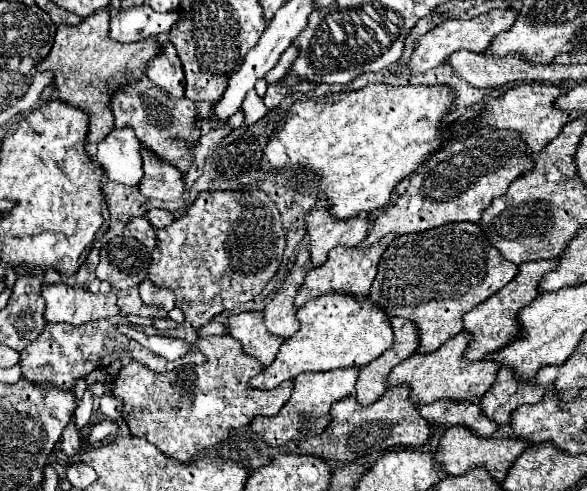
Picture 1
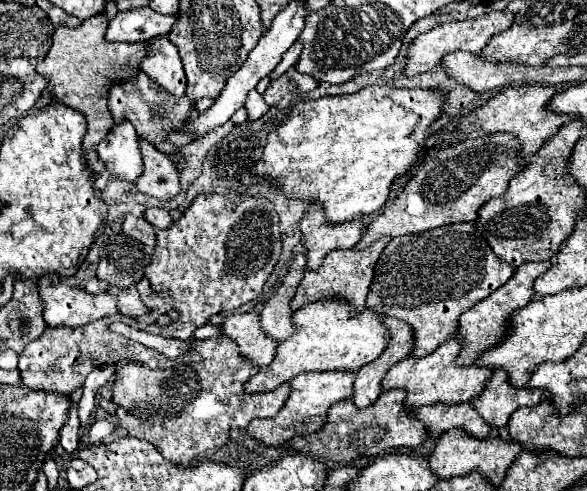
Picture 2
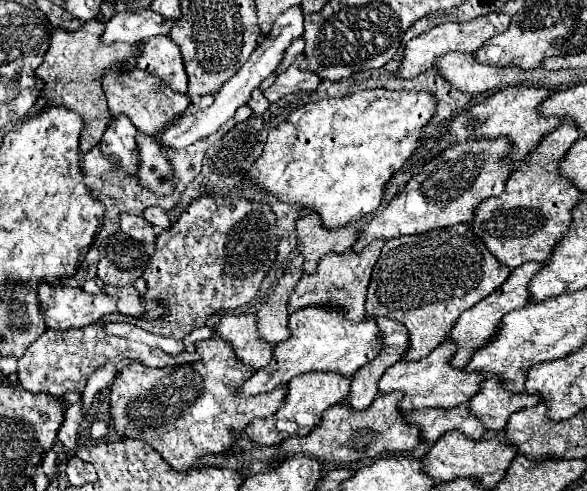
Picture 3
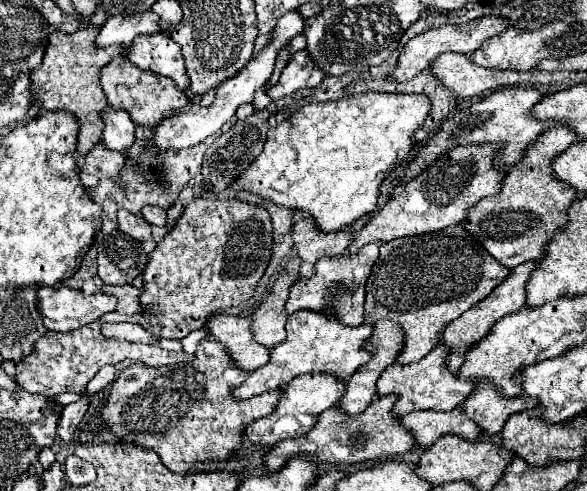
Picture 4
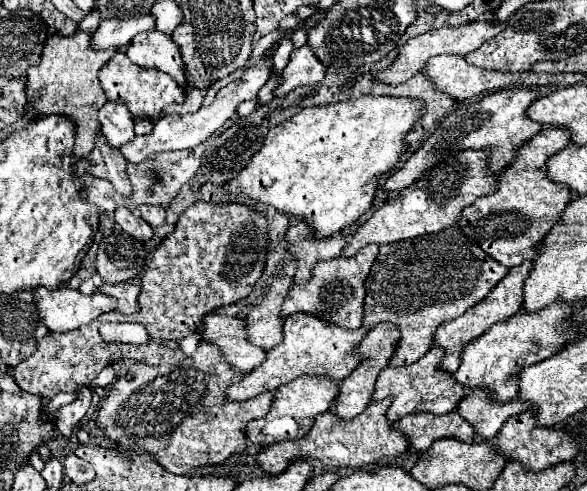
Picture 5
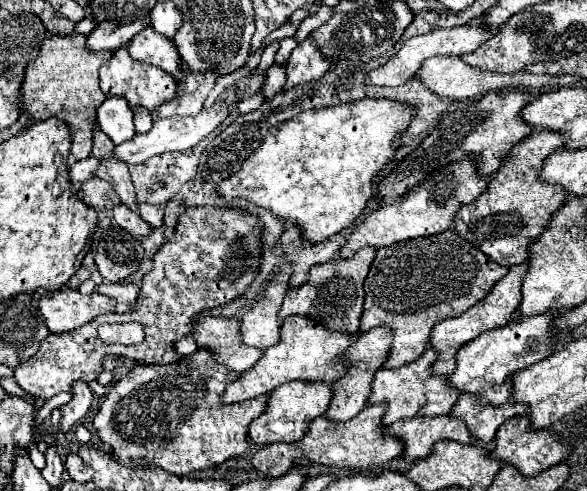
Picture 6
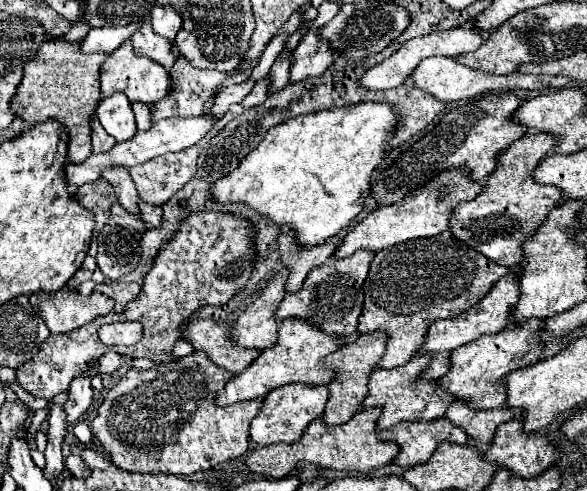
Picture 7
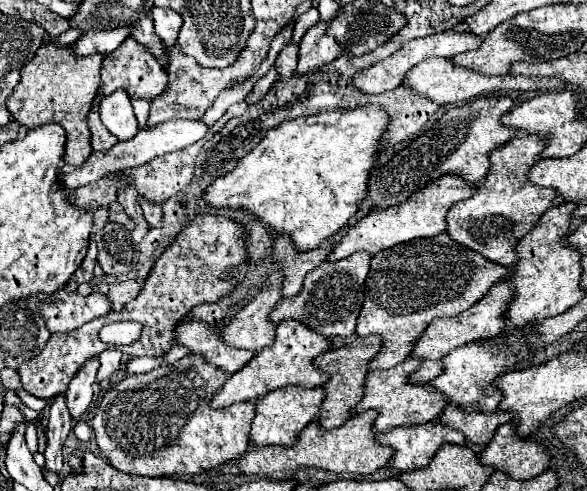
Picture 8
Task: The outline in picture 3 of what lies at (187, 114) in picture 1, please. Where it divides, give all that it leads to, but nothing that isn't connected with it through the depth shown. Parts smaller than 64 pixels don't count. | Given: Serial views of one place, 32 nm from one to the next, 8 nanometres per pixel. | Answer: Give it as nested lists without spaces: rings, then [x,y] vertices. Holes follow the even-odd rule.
[[[120,68],[110,70],[104,76],[104,92],[108,98],[108,110],[114,118],[120,114],[126,114],[140,132],[144,132],[152,138],[156,138],[156,132],[160,132],[160,128],[164,128],[164,124],[172,124],[172,120],[176,120],[176,116],[184,114],[188,110],[188,106],[192,104],[190,100],[184,100],[184,94],[172,92],[156,76],[152,76],[144,70],[138,70],[138,68],[134,68],[132,72],[120,72]]]

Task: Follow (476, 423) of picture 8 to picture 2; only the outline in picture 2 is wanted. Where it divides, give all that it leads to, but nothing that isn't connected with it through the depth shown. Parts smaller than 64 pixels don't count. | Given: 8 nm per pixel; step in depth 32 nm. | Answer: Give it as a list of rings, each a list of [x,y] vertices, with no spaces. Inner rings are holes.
[[[494,372],[486,390],[472,404],[492,428],[500,428],[508,424],[510,412],[520,406],[536,406],[542,400],[542,394],[540,388],[512,388],[504,372]]]

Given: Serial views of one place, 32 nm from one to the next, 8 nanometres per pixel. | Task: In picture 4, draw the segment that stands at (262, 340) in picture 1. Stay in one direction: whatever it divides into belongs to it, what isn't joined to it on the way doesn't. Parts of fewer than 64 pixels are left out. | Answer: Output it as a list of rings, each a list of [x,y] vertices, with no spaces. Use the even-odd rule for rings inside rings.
[[[214,316],[208,320],[210,336],[220,340],[232,360],[246,370],[256,370],[270,360],[270,348],[252,340],[252,318],[250,316]]]

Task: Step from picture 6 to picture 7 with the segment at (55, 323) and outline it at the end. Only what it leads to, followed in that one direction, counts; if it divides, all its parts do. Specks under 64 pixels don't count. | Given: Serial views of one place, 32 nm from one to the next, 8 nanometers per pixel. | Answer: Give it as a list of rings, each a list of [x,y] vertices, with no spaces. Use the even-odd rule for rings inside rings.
[[[60,288],[56,292],[36,292],[30,296],[30,304],[38,310],[38,314],[42,316],[42,320],[46,322],[48,330],[52,334],[64,334],[64,332],[72,332],[76,328],[80,328],[82,324],[98,318],[98,316],[104,316],[108,312],[112,312],[114,304],[112,304],[112,298],[104,296],[104,294],[98,294],[98,292],[92,292],[90,296],[82,296],[78,294],[76,290],[68,290],[68,288]]]

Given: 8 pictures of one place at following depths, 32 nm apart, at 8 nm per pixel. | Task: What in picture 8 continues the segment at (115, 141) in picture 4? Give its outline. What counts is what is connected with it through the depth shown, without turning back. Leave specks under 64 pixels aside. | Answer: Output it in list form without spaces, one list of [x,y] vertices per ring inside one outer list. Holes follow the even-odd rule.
[[[118,90],[102,98],[100,120],[118,140],[130,140],[138,132],[138,122],[132,110],[132,102],[126,92]]]

